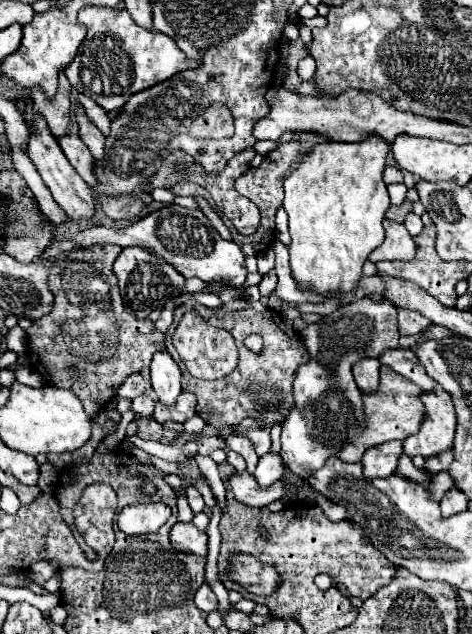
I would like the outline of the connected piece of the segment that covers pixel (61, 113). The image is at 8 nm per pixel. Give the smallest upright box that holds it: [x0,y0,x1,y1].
[31,73,71,139]

